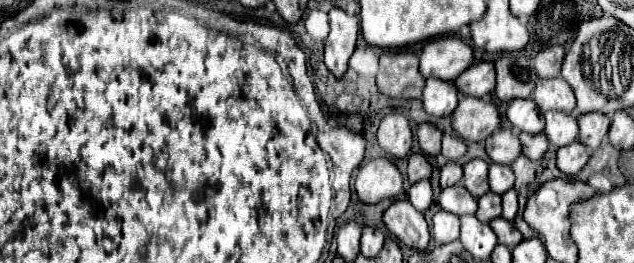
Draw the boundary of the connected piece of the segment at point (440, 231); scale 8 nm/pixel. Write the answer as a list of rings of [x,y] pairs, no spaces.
[[[439,209],[433,217],[433,239],[443,245],[453,239],[459,239],[459,217]]]

